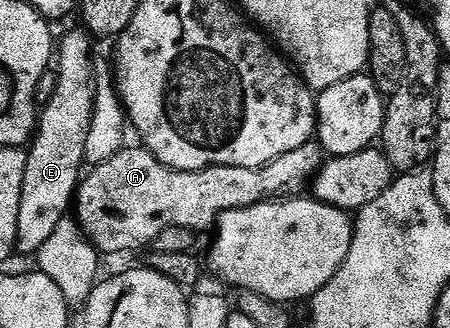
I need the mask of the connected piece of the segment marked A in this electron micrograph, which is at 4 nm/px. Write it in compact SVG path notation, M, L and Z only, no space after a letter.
M312 139L307 144L289 151L268 165L259 169L249 167L229 167L228 165L210 165L207 169L198 169L195 173L177 171L163 165L148 149L125 147L113 159L95 165L92 173L82 178L73 202L73 217L78 222L83 236L90 241L100 254L127 253L130 249L139 249L142 245L150 246L165 231L165 227L185 227L202 231L218 222L219 217L230 209L244 209L257 205L264 199L275 199L280 195L299 195L312 184L319 172L325 154L318 140Z

